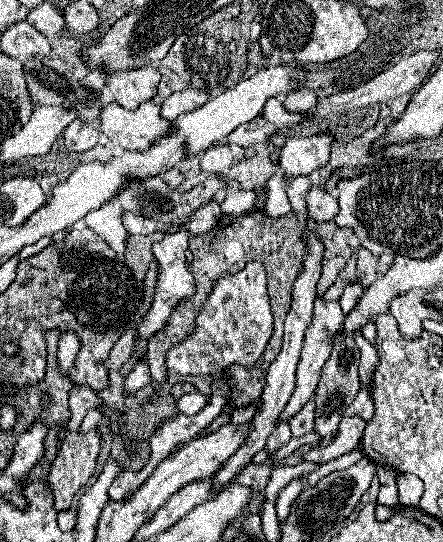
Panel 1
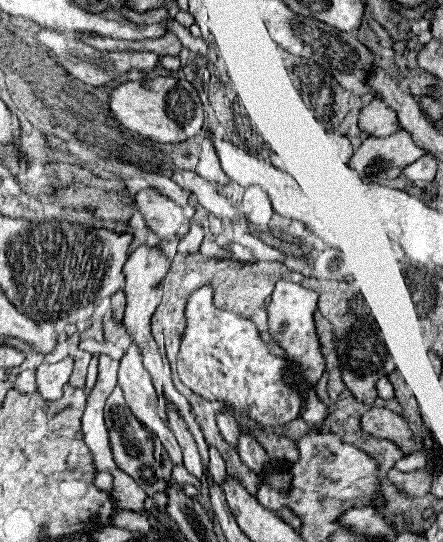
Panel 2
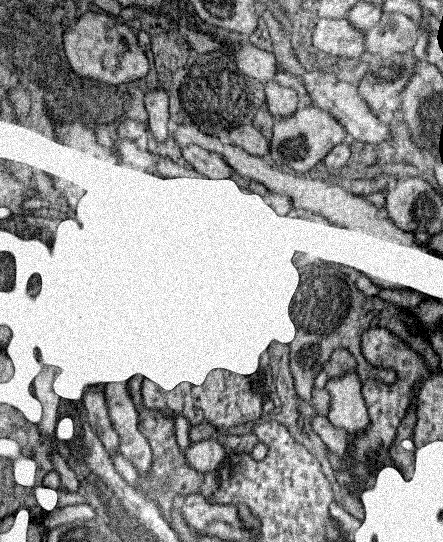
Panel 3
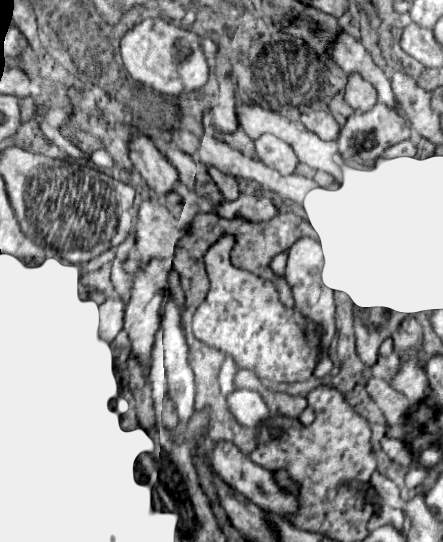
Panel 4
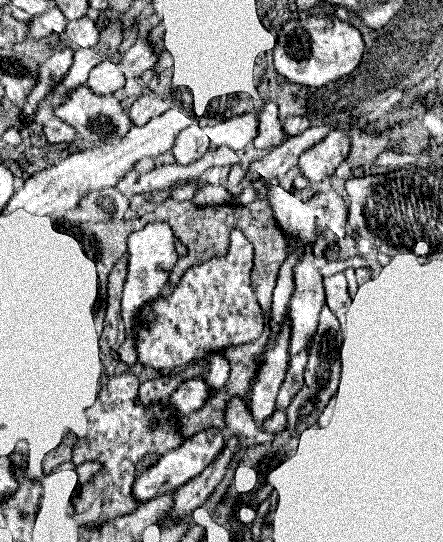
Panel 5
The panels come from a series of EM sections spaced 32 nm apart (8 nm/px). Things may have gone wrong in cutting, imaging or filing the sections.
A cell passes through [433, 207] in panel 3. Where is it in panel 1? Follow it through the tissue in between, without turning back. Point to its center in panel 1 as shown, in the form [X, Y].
[10, 205]

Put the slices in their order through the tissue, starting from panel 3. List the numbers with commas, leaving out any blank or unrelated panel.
3, 4, 5, 2, 1

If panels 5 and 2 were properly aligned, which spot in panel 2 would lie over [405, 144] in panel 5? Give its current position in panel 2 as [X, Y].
[68, 194]

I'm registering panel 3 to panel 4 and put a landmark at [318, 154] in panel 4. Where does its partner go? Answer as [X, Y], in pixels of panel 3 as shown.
[246, 165]

